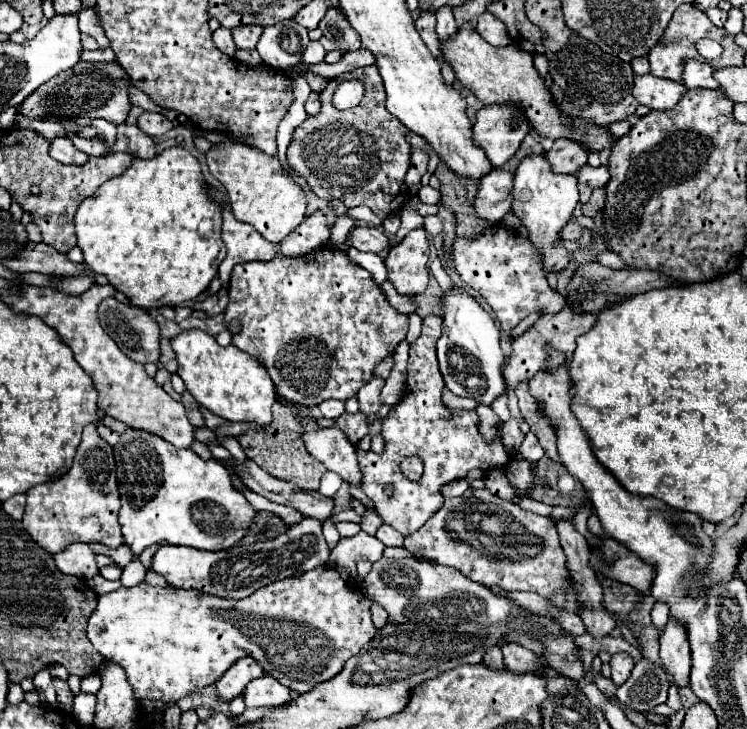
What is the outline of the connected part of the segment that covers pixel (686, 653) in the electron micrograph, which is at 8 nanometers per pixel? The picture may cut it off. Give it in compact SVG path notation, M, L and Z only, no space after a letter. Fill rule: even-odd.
M669 617L667 625L659 637L661 643L661 661L665 669L671 673L677 687L689 685L689 669L691 669L691 651L683 625Z

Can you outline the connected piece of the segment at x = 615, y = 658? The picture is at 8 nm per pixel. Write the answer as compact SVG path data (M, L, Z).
M613 653L609 665L611 665L611 675L609 675L609 679L619 687L619 685L623 685L623 681L627 681L627 677L631 675L633 659L631 659L627 653Z

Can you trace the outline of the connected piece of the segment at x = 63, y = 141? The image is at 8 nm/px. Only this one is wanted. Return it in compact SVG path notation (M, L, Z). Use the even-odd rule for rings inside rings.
M67 137L53 139L49 153L55 161L59 161L63 165L85 165L89 161L89 157L85 153L81 153L79 149L75 149L75 145L71 145L71 139L67 139Z

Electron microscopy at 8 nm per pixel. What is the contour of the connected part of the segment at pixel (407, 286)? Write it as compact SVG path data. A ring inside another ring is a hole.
M423 227L409 231L405 239L389 251L385 267L391 283L401 295L419 295L425 291L429 281L427 259L429 239Z

